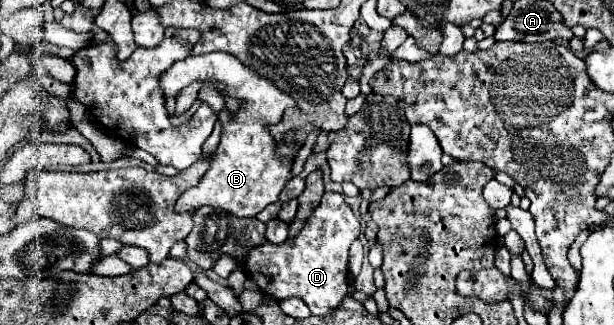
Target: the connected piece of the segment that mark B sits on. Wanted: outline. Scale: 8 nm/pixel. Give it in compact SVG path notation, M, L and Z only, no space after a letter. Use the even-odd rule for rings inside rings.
M205 54L205 56L187 56L185 60L175 62L163 76L161 76L161 90L165 96L177 96L177 92L193 84L197 80L215 80L223 82L229 96L235 96L241 100L241 108L235 116L229 116L229 112L221 110L221 122L223 122L223 136L221 144L211 158L209 170L201 178L201 182L183 192L175 204L175 212L189 212L199 206L211 206L221 208L225 212L231 212L233 216L255 216L265 206L279 200L279 192L283 186L291 180L291 164L295 156L279 158L275 154L275 142L267 128L271 124L277 124L285 112L285 108L295 106L295 100L291 96L283 94L279 88L275 88L267 78L261 78L251 68L241 64L231 54Z

